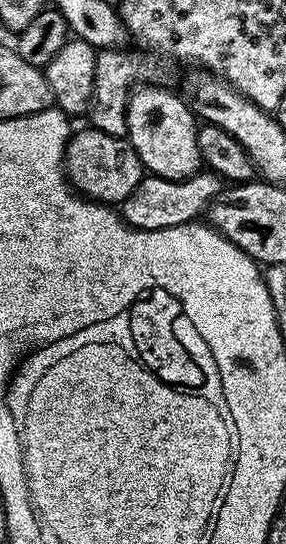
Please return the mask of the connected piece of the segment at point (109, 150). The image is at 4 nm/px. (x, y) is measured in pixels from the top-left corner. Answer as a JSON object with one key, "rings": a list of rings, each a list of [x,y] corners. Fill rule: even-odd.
{"rings":[[[86,129],[80,134],[79,131],[72,133],[71,140],[67,143],[65,177],[84,198],[90,198],[100,204],[119,204],[115,202],[125,201],[135,189],[134,194],[140,189],[141,183],[139,184],[139,181],[145,177],[143,162],[126,137],[118,138],[117,136],[109,136],[104,130]]]}

